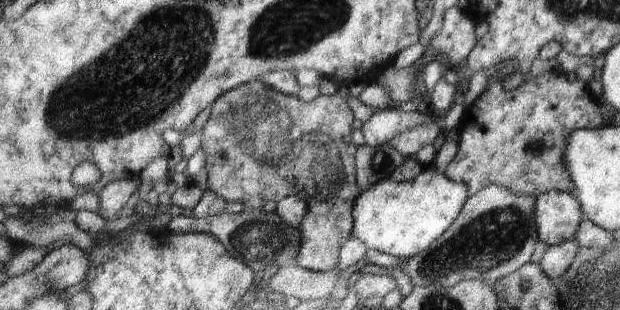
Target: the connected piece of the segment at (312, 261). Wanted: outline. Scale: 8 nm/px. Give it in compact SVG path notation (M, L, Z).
M260 80L249 82L247 86L239 87L239 89L234 88L213 103L209 118L203 127L201 145L206 154L208 188L225 200L244 203L246 208L260 210L266 205L266 201L279 202L281 199L292 197L293 195L304 199L309 205L309 209L306 217L302 219L300 227L298 227L298 229L300 229L300 243L298 243L298 253L296 253L296 257L294 257L295 266L315 271L332 271L332 269L336 269L336 266L339 265L338 255L340 249L342 249L342 245L352 236L352 229L355 227L355 219L352 215L354 201L359 198L364 191L357 182L356 157L358 146L356 146L354 139L352 139L352 121L354 120L356 119L354 119L352 109L348 106L346 99L342 98L339 93L332 96L319 95L311 102L304 102L298 100L297 97L284 95L276 91L276 89L266 87Z

